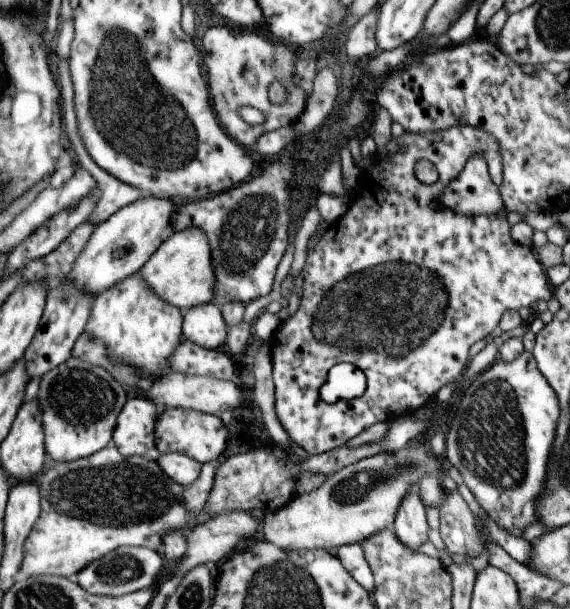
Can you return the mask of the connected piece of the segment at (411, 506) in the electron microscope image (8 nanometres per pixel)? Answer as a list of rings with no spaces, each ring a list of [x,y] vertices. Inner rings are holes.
[[[411,490],[402,497],[392,521],[394,534],[410,550],[416,550],[427,541],[428,526],[425,521],[424,503],[418,491]]]

